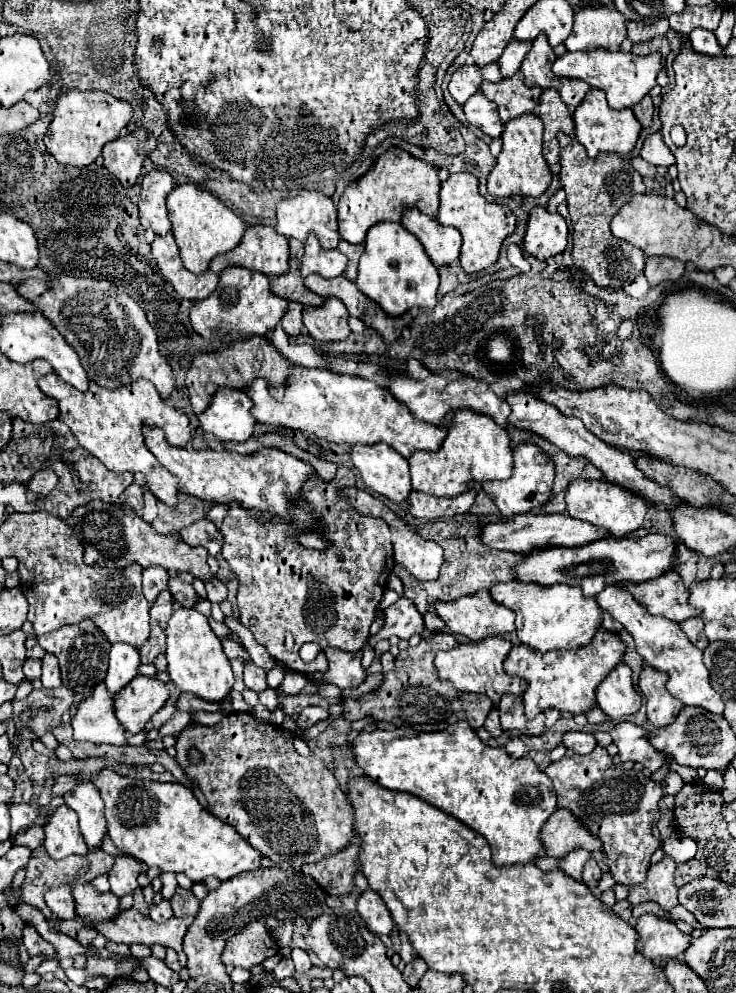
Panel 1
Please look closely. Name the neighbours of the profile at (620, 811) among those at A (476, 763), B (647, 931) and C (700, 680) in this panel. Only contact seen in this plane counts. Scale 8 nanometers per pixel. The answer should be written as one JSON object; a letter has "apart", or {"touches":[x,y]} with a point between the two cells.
{"A":{"touches":[552,786]},"B":"apart","C":"apart"}

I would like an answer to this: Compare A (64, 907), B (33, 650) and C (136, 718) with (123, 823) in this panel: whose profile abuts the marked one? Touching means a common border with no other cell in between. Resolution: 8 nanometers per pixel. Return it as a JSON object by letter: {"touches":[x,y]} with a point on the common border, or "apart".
{"A":"apart","B":"apart","C":"apart"}

